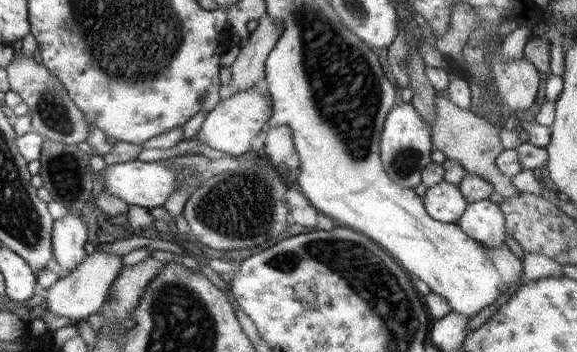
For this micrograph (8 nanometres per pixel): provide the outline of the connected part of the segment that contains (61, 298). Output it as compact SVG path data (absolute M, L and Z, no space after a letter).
M98 250L86 255L80 265L68 272L64 272L62 276L58 276L54 284L43 290L44 300L42 300L42 306L45 306L44 312L67 316L68 318L74 318L76 321L84 320L88 315L98 312L106 301L111 282L122 269L121 258L122 255Z

